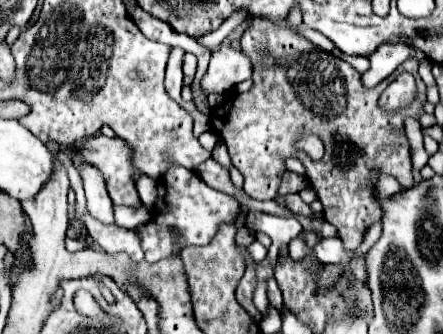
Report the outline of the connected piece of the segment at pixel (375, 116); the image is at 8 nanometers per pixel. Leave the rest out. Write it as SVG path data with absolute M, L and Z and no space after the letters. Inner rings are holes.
M251 18L249 28L241 36L243 42L243 52L255 62L255 82L249 92L238 93L223 102L215 110L215 116L211 116L213 130L223 138L223 142L229 148L231 162L241 170L245 176L245 186L243 190L257 200L269 200L275 198L279 182L285 168L287 158L299 158L305 168L307 168L307 180L313 184L317 190L317 198L323 202L323 216L329 224L333 224L339 230L339 238L343 240L347 250L353 250L359 246L359 240L363 234L369 230L371 224L375 224L381 216L377 214L377 206L373 200L373 190L369 184L369 174L371 170L379 168L383 174L395 176L401 184L413 184L411 176L411 154L407 156L407 136L405 136L405 126L403 120L407 116L415 116L423 112L425 104L425 92L427 86L423 84L421 76L418 74L419 63L415 60L405 60L391 76L387 76L381 84L375 88L365 88L361 84L361 74L341 58L317 48L313 42L309 42L305 36L301 36L295 28L283 28L273 24L267 18ZM403 72L411 72L415 77L417 94L411 105L397 112L383 112L377 106L377 100L381 92ZM299 130L305 130L309 134L315 134L321 138L325 146L325 154L321 160L311 160L305 152L295 148L295 140Z

